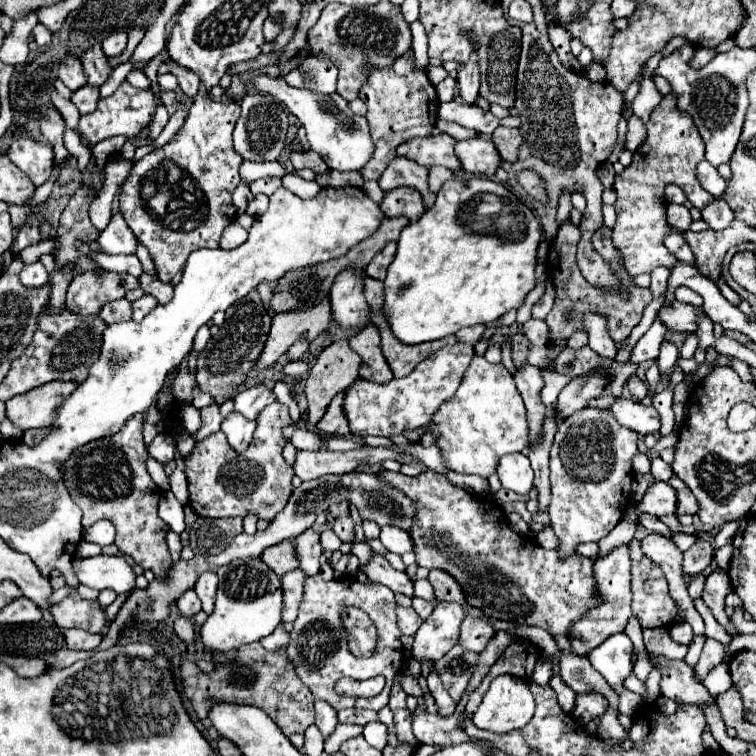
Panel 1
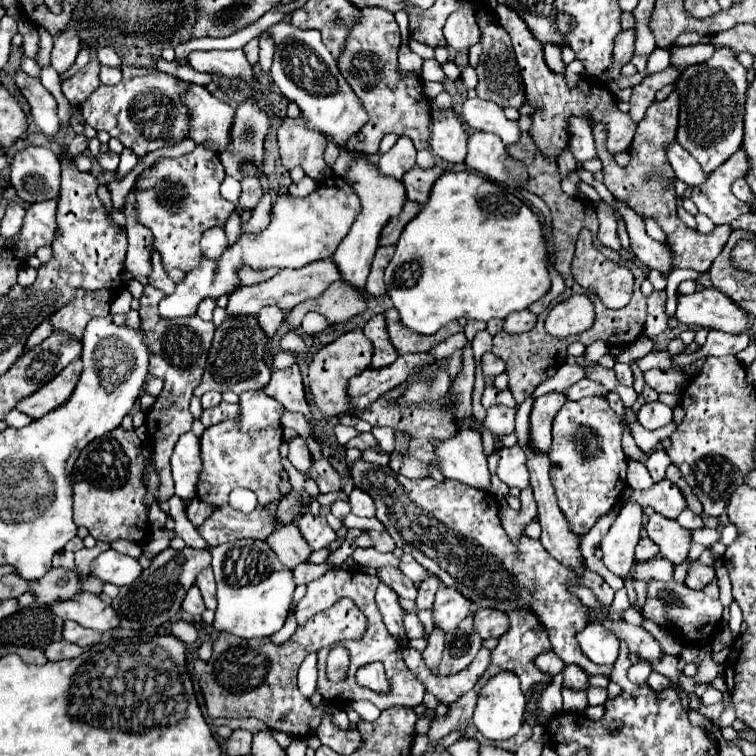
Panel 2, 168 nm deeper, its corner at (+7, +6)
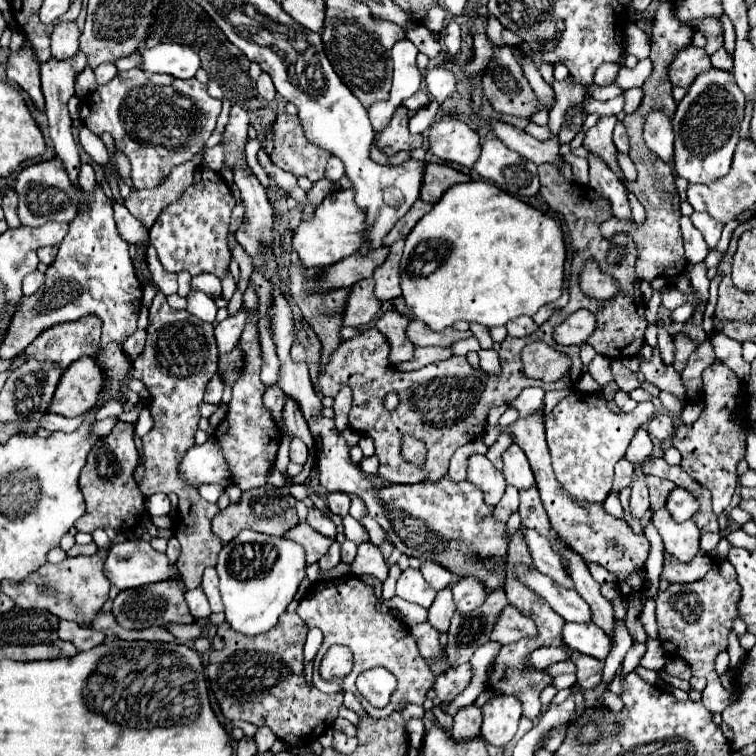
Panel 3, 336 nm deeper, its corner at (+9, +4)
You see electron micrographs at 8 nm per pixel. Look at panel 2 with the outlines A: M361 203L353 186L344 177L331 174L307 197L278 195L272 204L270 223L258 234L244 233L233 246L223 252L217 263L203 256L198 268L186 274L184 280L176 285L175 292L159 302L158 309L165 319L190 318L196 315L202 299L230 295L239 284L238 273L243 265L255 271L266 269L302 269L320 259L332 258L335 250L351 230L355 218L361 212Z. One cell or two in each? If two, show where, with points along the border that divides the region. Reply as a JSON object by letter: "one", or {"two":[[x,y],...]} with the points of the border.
{"A":"one"}

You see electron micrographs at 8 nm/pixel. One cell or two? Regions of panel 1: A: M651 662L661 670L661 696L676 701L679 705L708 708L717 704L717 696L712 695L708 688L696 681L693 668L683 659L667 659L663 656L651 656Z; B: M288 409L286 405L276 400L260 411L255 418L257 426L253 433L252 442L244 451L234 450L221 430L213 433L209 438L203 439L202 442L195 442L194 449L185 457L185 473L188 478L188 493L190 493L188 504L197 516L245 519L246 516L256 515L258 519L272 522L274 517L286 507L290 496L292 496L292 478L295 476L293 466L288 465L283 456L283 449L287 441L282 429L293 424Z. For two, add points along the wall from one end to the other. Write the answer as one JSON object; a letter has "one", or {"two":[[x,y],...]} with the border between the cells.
{"A":"one","B":"one"}

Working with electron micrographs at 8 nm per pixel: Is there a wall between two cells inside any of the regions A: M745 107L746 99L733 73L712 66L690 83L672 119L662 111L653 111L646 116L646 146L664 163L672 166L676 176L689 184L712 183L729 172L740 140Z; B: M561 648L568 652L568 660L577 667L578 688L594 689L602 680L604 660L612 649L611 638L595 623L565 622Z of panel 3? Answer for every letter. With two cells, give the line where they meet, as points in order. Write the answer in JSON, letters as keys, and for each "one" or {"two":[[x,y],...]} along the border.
{"A":{"two":[[672,119],[673,142],[672,165]]},"B":{"two":[[563,644],[583,654],[603,661]]}}

